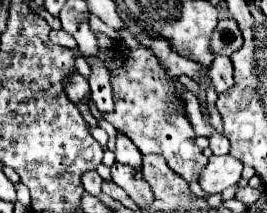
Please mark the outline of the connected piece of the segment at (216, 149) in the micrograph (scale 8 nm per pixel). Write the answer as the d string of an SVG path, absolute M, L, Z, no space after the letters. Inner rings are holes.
M215 133L211 139L211 151L215 153L215 155L225 155L225 153L229 153L229 139L225 137L225 135L221 135L221 133Z

